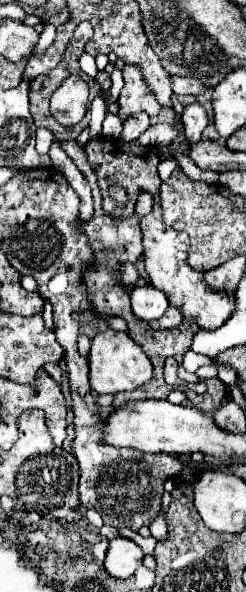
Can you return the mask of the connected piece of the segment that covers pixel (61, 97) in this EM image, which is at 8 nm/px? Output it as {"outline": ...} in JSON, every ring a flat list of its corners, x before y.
{"outline":[[72,75,54,91,50,99,50,113,58,121,60,109,72,111,80,107,80,103,86,103,86,99,88,99,88,83,82,81,78,75]]}

